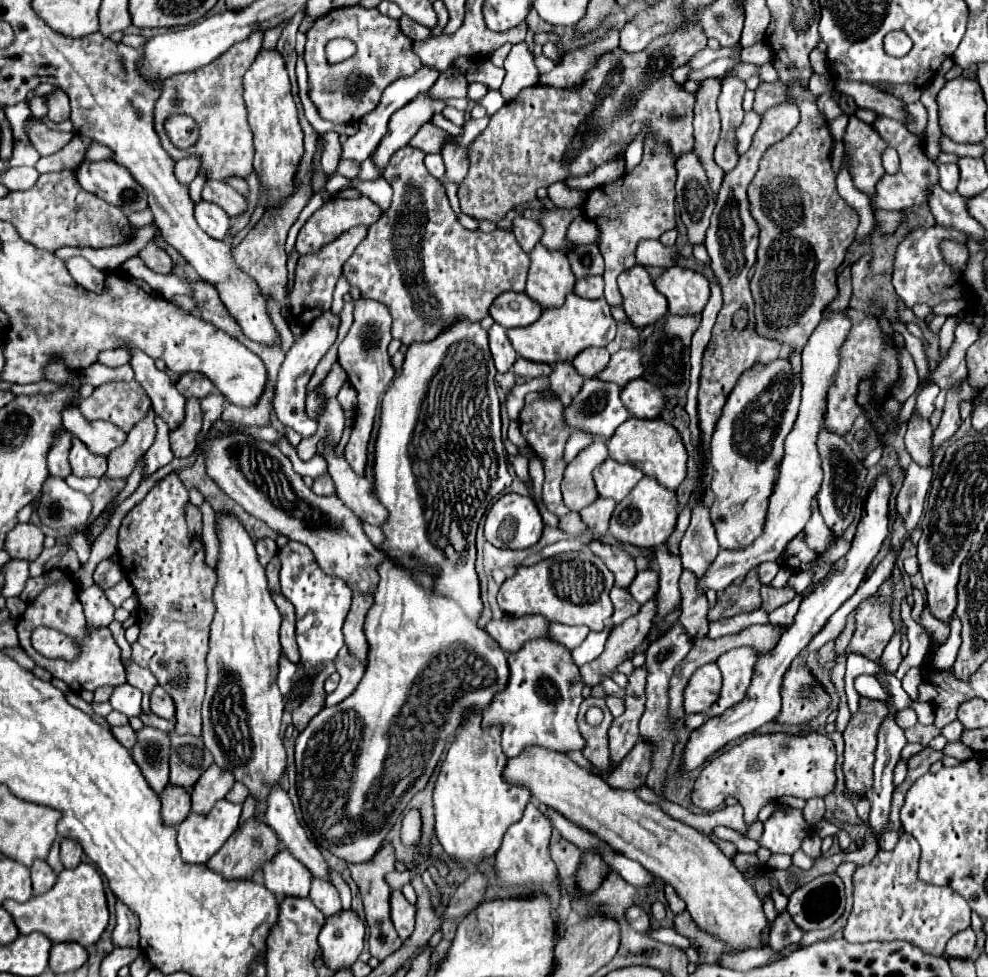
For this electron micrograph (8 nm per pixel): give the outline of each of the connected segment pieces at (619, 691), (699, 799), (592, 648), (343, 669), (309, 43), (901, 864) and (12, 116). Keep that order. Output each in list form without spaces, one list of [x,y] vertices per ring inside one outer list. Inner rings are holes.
[[[601,676],[601,685],[603,685],[603,689],[608,695],[624,698],[625,690],[619,687],[612,679]]]
[[[756,734],[742,744],[716,756],[698,776],[692,792],[692,802],[702,810],[718,808],[724,798],[736,798],[744,808],[746,824],[758,820],[758,812],[770,802],[782,796],[800,796],[804,800],[812,796],[826,796],[836,784],[836,752],[826,734]]]
[[[606,626],[600,632],[590,632],[588,638],[582,642],[582,646],[572,650],[572,658],[574,658],[576,666],[582,666],[582,664],[588,664],[588,662],[596,660],[602,654],[608,636],[610,636],[610,626]]]
[[[346,656],[344,662],[336,660],[336,670],[342,676],[342,680],[340,680],[338,688],[332,694],[328,694],[326,706],[336,706],[338,702],[342,702],[346,696],[350,696],[356,690],[358,682],[362,680],[362,674],[364,674],[364,664],[358,664],[358,660],[354,660],[354,656]]]
[[[360,4],[330,10],[324,18],[316,20],[306,34],[304,60],[310,84],[308,96],[318,108],[318,114],[334,124],[358,122],[364,114],[376,108],[388,84],[402,76],[412,76],[422,66],[412,50],[412,40],[400,30],[398,20],[380,14],[378,8],[368,10]],[[332,38],[350,38],[356,44],[356,54],[340,64],[328,64],[324,46]]]
[[[900,834],[898,844],[890,852],[878,852],[870,864],[856,868],[852,882],[854,882],[854,908],[848,916],[848,924],[844,928],[844,938],[848,942],[870,942],[870,940],[906,940],[920,948],[926,954],[942,956],[948,940],[960,932],[970,928],[970,906],[962,896],[958,896],[952,888],[944,886],[928,886],[916,880],[920,848],[912,836]]]
[[[22,100],[22,102],[14,104],[14,106],[4,108],[4,112],[6,112],[6,118],[10,120],[10,124],[12,124],[12,128],[14,128],[14,134],[16,134],[16,136],[20,136],[24,120],[26,120],[26,118],[30,118],[30,108],[28,108],[28,102],[26,102],[26,100]]]

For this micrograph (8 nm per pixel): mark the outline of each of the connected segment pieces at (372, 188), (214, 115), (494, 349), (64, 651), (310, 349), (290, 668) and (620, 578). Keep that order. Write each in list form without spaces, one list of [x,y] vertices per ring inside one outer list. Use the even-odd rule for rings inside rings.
[[[384,178],[378,180],[370,180],[370,182],[358,182],[352,180],[352,188],[360,190],[364,196],[368,196],[374,204],[378,204],[382,210],[386,210],[390,206],[392,200],[392,188]]]
[[[254,32],[250,34],[248,40],[228,48],[212,64],[206,64],[192,72],[174,74],[164,82],[162,96],[154,108],[154,128],[160,136],[162,146],[166,148],[166,152],[170,152],[170,156],[174,156],[174,160],[186,156],[200,156],[202,158],[200,172],[204,172],[210,180],[222,180],[222,182],[228,176],[246,178],[252,172],[254,148],[252,148],[252,132],[246,120],[246,106],[242,100],[242,78],[246,70],[254,64],[260,48],[262,48],[262,32]],[[176,114],[190,116],[200,128],[198,142],[188,150],[176,148],[164,130],[164,122]]]
[[[494,324],[488,330],[488,340],[490,340],[490,352],[496,364],[498,372],[508,372],[512,364],[516,362],[516,352],[506,336],[506,330],[500,324]]]
[[[38,627],[32,634],[32,646],[40,652],[46,654],[48,658],[74,658],[78,652],[78,646],[74,644],[74,640],[70,640],[68,636],[58,634],[58,631],[51,628]]]
[[[332,310],[322,312],[312,324],[310,328],[294,342],[294,346],[290,348],[290,352],[286,354],[286,360],[278,372],[278,382],[276,382],[276,396],[274,396],[274,412],[276,418],[294,428],[302,438],[310,438],[316,434],[318,430],[318,422],[316,420],[308,420],[306,412],[304,412],[304,398],[306,398],[306,384],[312,378],[312,372],[316,368],[316,364],[320,362],[320,358],[326,354],[326,350],[334,344],[336,334],[338,334],[338,326],[340,326],[340,316],[334,314]]]
[[[282,654],[280,656],[280,674],[278,674],[278,686],[280,686],[280,692],[286,694],[292,686],[292,680],[294,680],[294,672],[296,672],[296,666]]]
[[[590,540],[588,550],[602,558],[602,562],[614,574],[616,586],[628,588],[628,584],[636,576],[636,566],[634,566],[634,558],[626,550],[622,550],[620,546],[612,546],[608,542],[602,542],[602,540]]]

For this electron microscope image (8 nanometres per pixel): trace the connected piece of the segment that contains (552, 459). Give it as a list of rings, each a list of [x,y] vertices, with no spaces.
[[[540,396],[540,398],[536,398],[532,404],[526,404],[522,408],[518,424],[520,424],[522,436],[528,440],[528,444],[544,460],[544,472],[546,472],[544,492],[542,492],[544,506],[548,508],[548,512],[556,514],[558,518],[570,514],[570,508],[566,508],[566,504],[562,502],[562,494],[560,494],[560,480],[562,480],[562,472],[566,468],[566,464],[562,462],[562,452],[564,452],[564,444],[566,444],[566,440],[570,436],[568,428],[562,424],[562,402],[558,398],[554,398],[554,396]]]

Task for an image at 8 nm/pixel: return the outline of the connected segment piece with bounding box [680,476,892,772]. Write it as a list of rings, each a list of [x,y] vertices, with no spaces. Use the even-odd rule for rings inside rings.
[[[878,476],[878,480],[874,482],[866,504],[864,504],[864,512],[862,512],[862,520],[858,524],[858,532],[852,540],[852,548],[850,552],[840,558],[832,570],[816,588],[810,596],[806,596],[800,604],[800,610],[794,618],[794,624],[782,634],[780,642],[776,644],[774,650],[762,654],[754,666],[754,676],[750,682],[750,688],[746,692],[746,700],[742,700],[742,704],[736,704],[734,708],[730,708],[730,712],[724,712],[722,716],[714,716],[710,720],[706,720],[700,728],[696,728],[690,734],[690,740],[686,742],[684,748],[684,762],[680,766],[682,772],[690,772],[700,768],[710,754],[714,754],[716,750],[720,750],[724,744],[728,744],[730,740],[736,740],[748,732],[758,730],[762,724],[774,720],[780,714],[780,688],[782,688],[782,678],[786,674],[786,670],[790,668],[792,660],[798,656],[798,652],[814,638],[814,634],[818,634],[824,624],[828,622],[828,618],[858,590],[860,582],[866,576],[866,568],[872,562],[872,558],[878,554],[886,534],[888,534],[888,498],[890,498],[890,478],[888,476]]]

